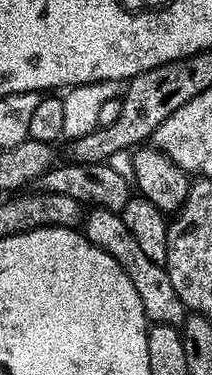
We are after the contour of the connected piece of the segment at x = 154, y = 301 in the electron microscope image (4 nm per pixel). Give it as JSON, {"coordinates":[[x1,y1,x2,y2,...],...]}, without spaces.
{"coordinates":[[92,208,89,213,89,216,87,213,82,220,84,237,106,254,110,254,110,258,114,258,114,262,118,262,118,266,122,266,126,278,130,278,130,282,134,282,134,290,138,290,138,298,142,298,145,317,152,324,183,325,186,309,182,298,178,298,178,293,170,283,170,274,165,270,163,264,150,262,150,257,138,247,130,230,126,230,123,215,105,208]]}

